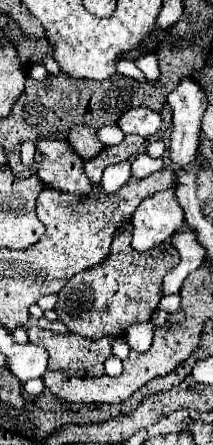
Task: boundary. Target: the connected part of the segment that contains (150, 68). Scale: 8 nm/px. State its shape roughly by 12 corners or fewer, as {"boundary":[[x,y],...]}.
{"boundary":[[143,53],[135,59],[135,65],[157,83],[160,73],[155,54]]}

